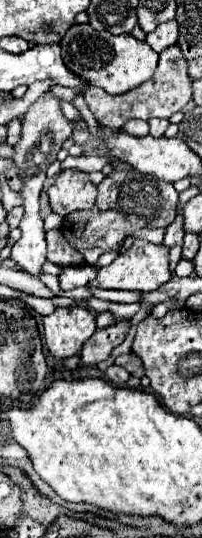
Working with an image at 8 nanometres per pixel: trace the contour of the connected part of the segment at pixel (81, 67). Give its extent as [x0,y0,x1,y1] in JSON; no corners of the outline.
[62,24,158,94]

